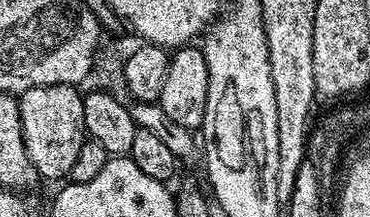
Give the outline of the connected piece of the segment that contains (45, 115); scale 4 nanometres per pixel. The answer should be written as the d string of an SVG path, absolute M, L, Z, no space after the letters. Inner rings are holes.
M53 84L29 88L18 95L17 101L25 148L29 160L33 160L33 168L37 168L40 179L66 179L81 152L81 144L87 138L83 94L74 86Z

